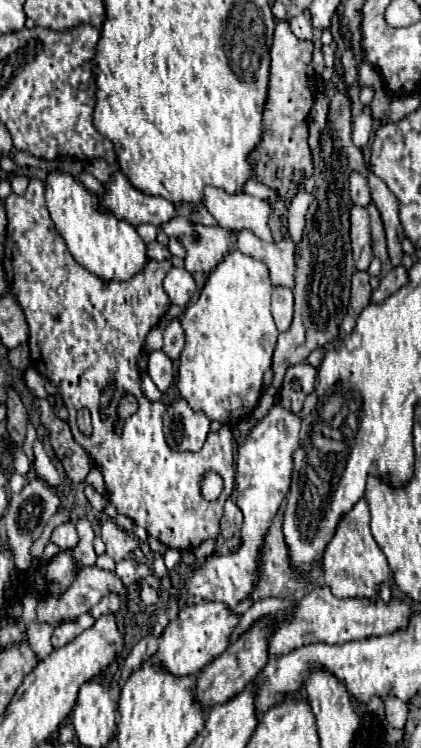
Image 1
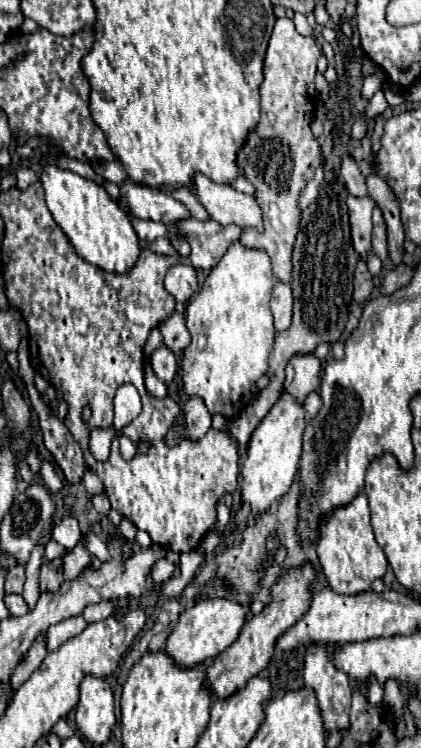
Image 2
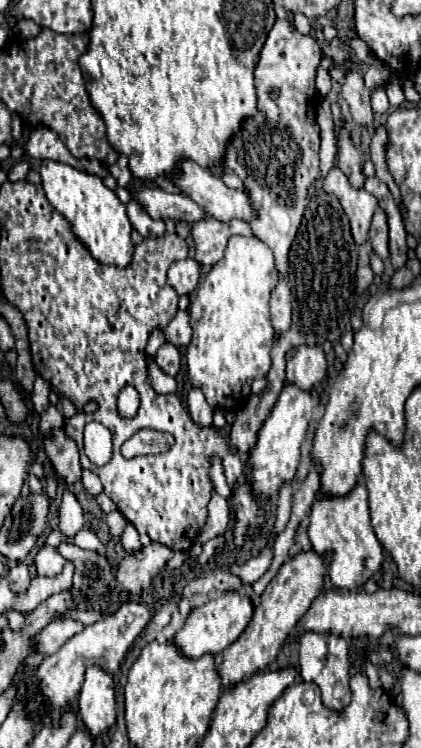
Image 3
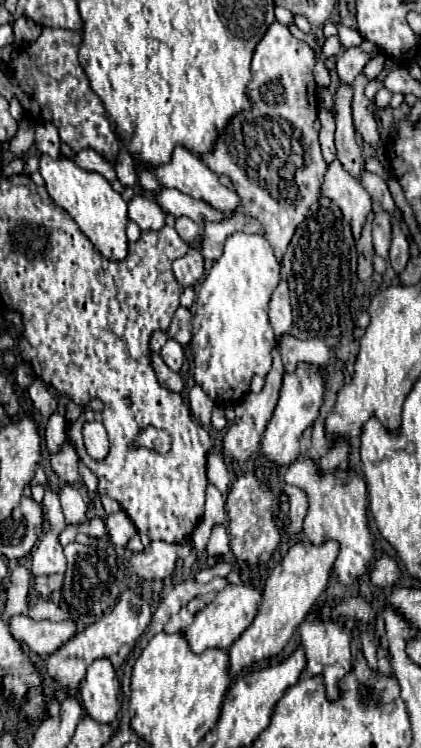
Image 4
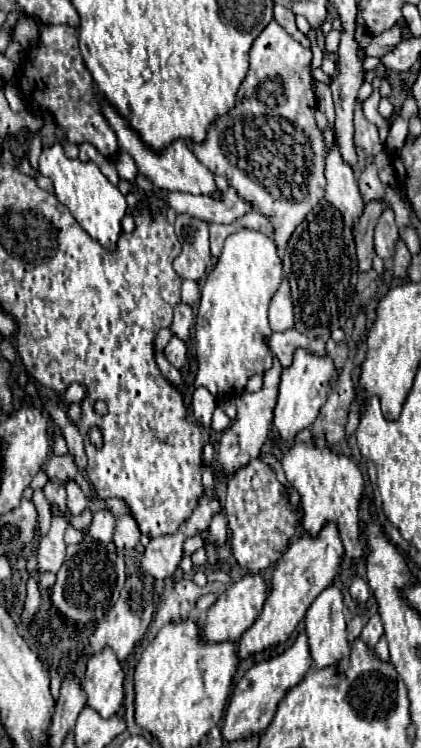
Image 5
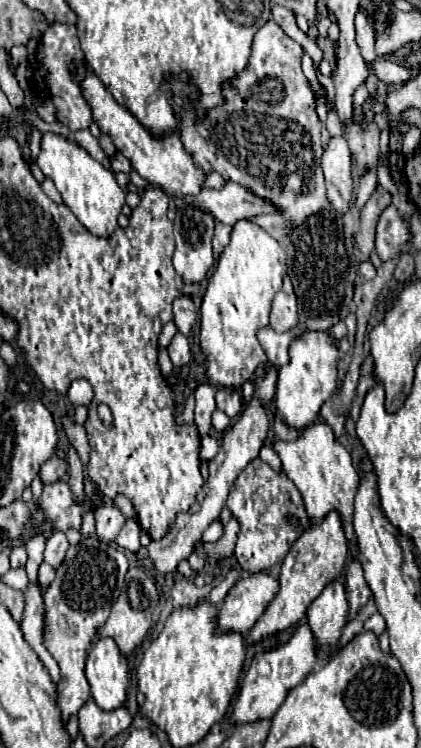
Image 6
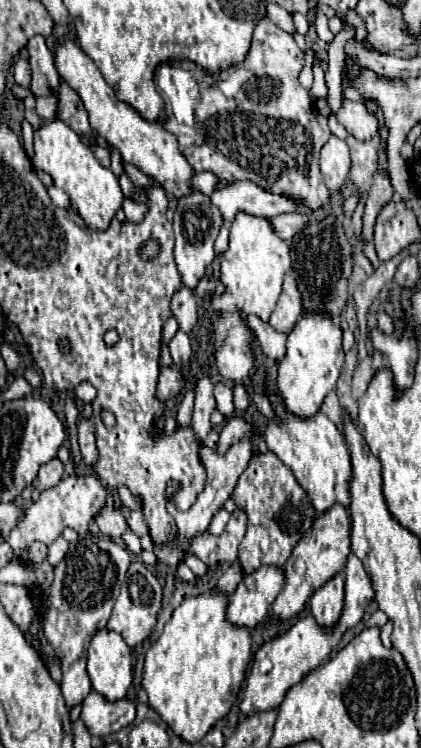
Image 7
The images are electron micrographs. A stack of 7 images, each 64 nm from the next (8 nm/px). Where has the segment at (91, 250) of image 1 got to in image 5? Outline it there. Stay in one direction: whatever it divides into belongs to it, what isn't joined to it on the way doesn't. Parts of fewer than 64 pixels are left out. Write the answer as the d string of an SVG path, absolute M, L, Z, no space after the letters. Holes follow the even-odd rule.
M54 144L52 148L42 150L40 156L40 174L52 180L54 194L60 204L64 204L76 222L96 240L102 244L104 250L114 252L118 248L118 238L122 234L122 218L126 214L126 198L120 194L120 190L110 184L110 180L100 172L100 168L94 162L80 162L70 160L60 144Z

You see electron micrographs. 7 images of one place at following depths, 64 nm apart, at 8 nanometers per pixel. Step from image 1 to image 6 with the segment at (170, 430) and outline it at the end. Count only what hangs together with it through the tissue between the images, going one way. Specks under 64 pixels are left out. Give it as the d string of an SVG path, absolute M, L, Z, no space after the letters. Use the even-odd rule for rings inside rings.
M200 384L194 392L196 396L196 410L194 410L194 424L198 426L198 432L206 436L210 432L210 416L216 410L216 400L214 400L216 388L210 384Z

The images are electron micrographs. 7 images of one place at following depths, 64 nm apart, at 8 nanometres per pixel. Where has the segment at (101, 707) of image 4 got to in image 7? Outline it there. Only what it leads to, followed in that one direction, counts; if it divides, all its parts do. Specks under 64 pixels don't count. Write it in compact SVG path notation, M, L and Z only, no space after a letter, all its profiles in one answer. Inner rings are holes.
M100 630L88 648L88 676L106 702L126 698L132 684L132 654L120 634Z

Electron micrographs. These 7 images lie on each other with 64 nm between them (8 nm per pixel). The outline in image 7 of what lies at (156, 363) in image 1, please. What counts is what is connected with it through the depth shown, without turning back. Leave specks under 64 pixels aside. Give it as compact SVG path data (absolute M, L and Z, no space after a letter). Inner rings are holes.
M180 330L176 332L176 336L174 336L172 342L168 344L168 348L170 348L172 360L174 360L176 366L182 366L182 364L188 362L190 356L192 356L192 350L190 350L190 338L188 338L188 334L184 334L184 332L180 332Z

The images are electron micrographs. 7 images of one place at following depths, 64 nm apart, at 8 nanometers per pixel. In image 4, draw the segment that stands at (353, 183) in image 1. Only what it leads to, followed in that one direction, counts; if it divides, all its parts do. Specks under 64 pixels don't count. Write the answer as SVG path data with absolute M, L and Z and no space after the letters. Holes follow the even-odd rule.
M342 84L336 94L336 150L338 150L336 158L352 178L360 180L364 160L362 160L362 150L354 140L350 98L352 98L352 86Z

